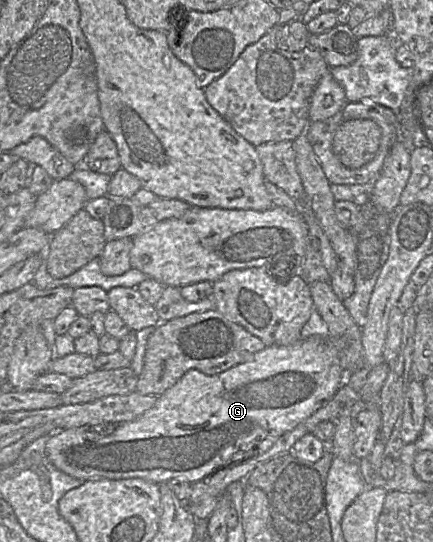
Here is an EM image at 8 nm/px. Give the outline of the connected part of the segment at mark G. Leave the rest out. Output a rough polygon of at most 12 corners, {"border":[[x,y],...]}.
{"border":[[345,339],[191,369],[106,436],[45,454],[82,482],[198,482],[326,405]]}

